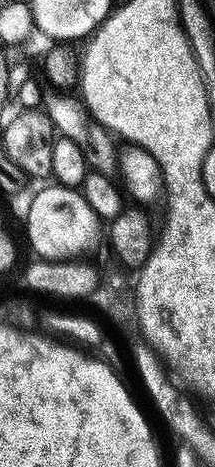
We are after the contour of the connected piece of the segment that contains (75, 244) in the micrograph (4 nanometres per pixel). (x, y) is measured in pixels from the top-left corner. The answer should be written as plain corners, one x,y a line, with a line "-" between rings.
52,186
41,188
27,207
27,243
43,261
75,261
87,257
102,239
104,242
104,224
89,201
85,201
82,190

